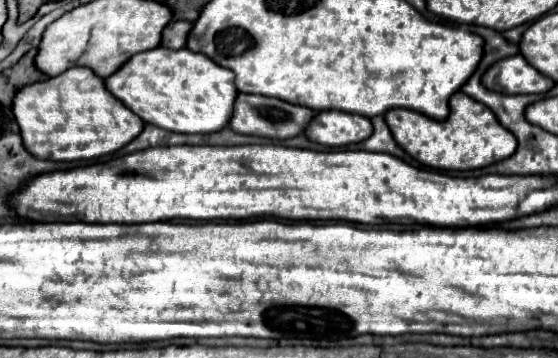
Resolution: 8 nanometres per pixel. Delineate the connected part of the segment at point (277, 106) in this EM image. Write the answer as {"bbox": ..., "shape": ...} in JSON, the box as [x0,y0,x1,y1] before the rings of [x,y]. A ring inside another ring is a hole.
{"bbox":[228,94,316,140],"shape":[[[240,94],[236,100],[234,116],[232,116],[228,128],[232,128],[238,134],[252,134],[252,136],[264,136],[264,138],[272,138],[272,140],[286,140],[286,138],[300,136],[314,116],[316,116],[316,112],[312,112],[310,108],[288,104],[280,98],[268,98],[268,96],[258,96],[258,94]]]}

